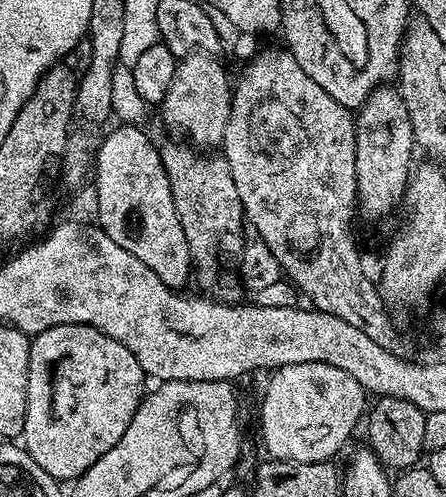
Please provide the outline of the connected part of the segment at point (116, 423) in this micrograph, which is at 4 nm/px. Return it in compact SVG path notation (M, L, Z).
M61 324L34 335L29 348L29 384L27 385L27 403L25 404L25 428L21 439L23 449L29 456L33 456L33 460L37 460L37 464L41 464L41 468L45 468L45 472L49 472L49 476L53 476L56 480L79 478L90 466L97 464L97 460L101 460L101 456L105 456L105 452L109 452L109 448L113 448L117 444L117 440L121 440L121 436L125 436L125 428L129 428L129 420L133 420L139 403L145 397L143 382L145 383L145 375L141 364L137 364L137 356L133 356L133 352L129 352L129 348L125 348L125 344L105 336L105 332L101 332L97 328L81 324Z

